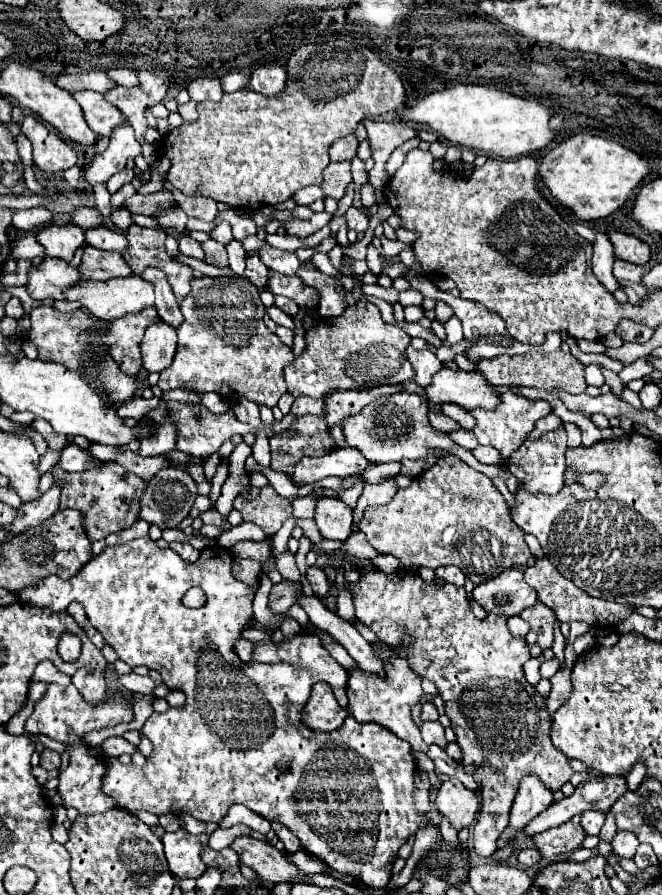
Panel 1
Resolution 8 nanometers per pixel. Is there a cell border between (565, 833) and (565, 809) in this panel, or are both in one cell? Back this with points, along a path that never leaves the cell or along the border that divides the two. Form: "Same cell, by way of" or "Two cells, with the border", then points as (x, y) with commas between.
Two cells, with the border (531, 838), (536, 834), (544, 833), (546, 830), (568, 822), (575, 815), (580, 815)

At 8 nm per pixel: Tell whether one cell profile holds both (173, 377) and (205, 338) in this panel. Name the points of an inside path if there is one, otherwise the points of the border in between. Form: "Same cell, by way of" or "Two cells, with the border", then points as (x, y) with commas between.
Same cell, by way of (194, 359)

